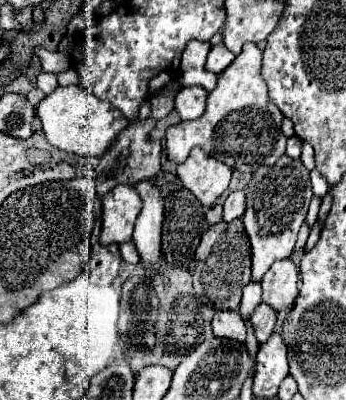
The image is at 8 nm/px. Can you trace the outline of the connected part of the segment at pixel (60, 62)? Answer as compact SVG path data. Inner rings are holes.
M35 48L34 55L41 58L43 72L59 74L59 72L65 72L67 68L71 68L71 62L63 52L49 52L49 50L43 50L43 48Z

